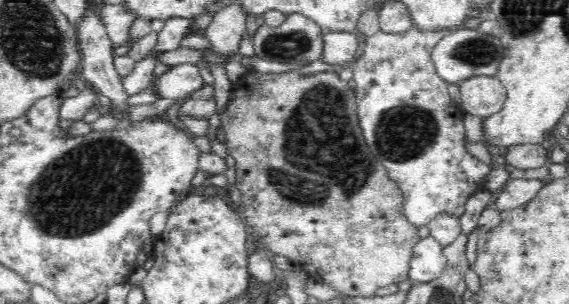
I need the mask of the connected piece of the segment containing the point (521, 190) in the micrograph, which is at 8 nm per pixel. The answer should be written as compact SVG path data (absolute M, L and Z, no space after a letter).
M510 178L499 189L499 210L510 209L531 200L545 184L544 178Z

